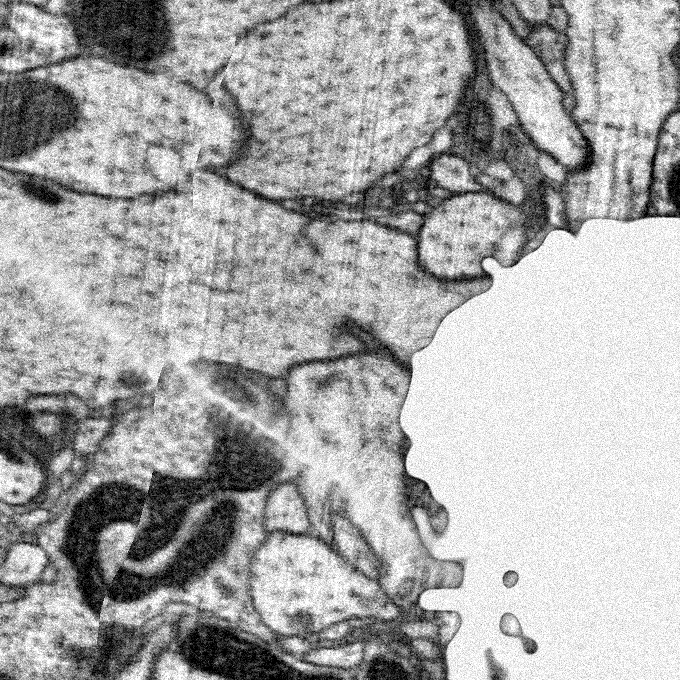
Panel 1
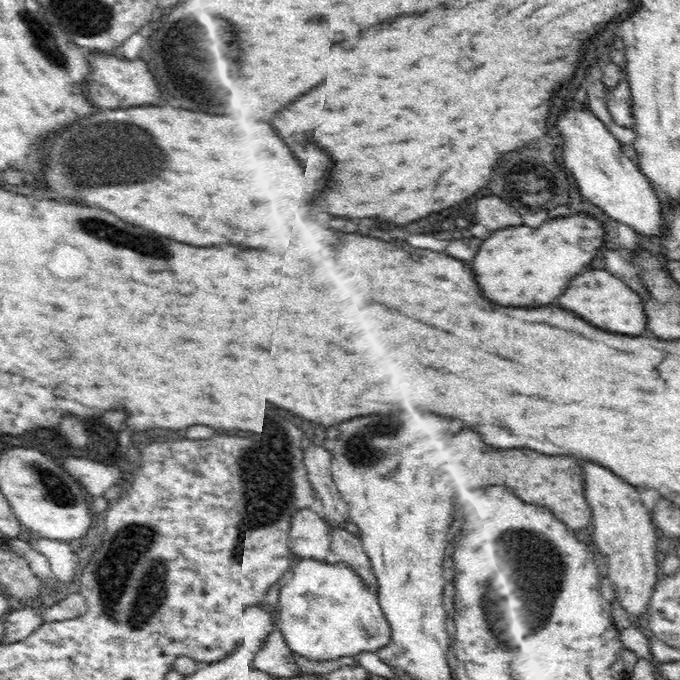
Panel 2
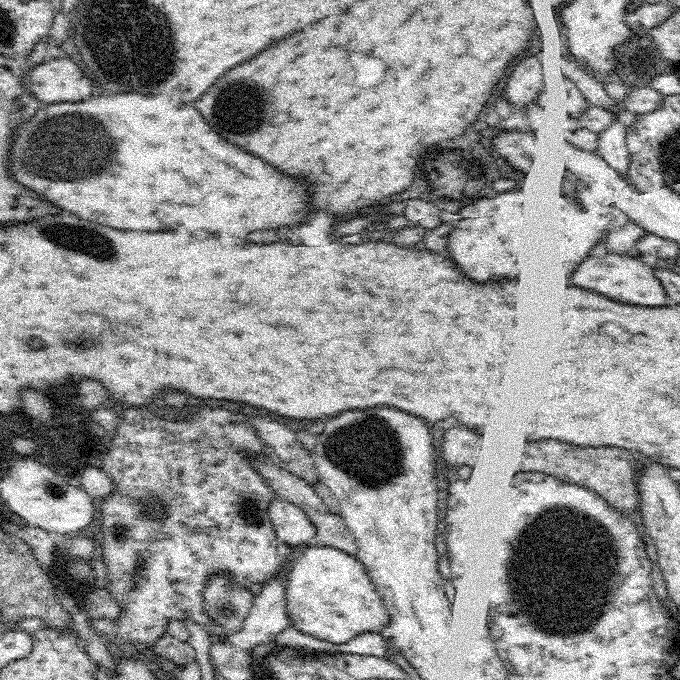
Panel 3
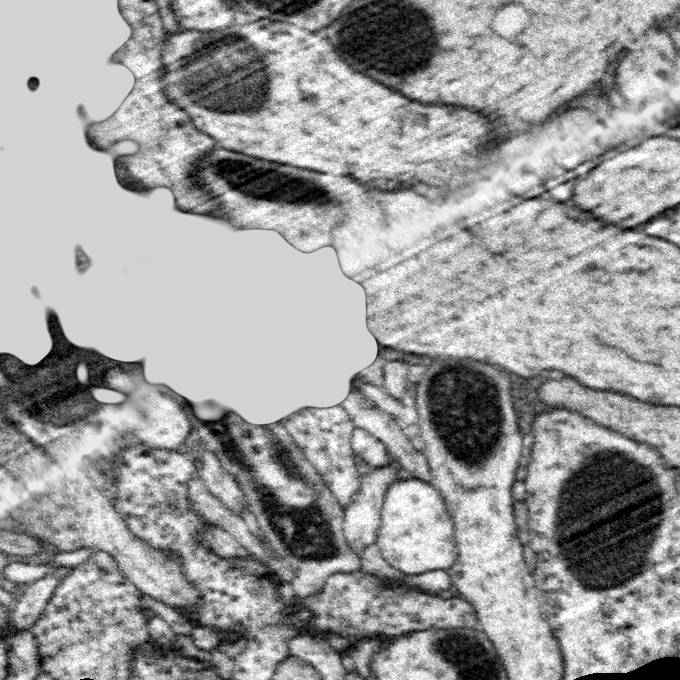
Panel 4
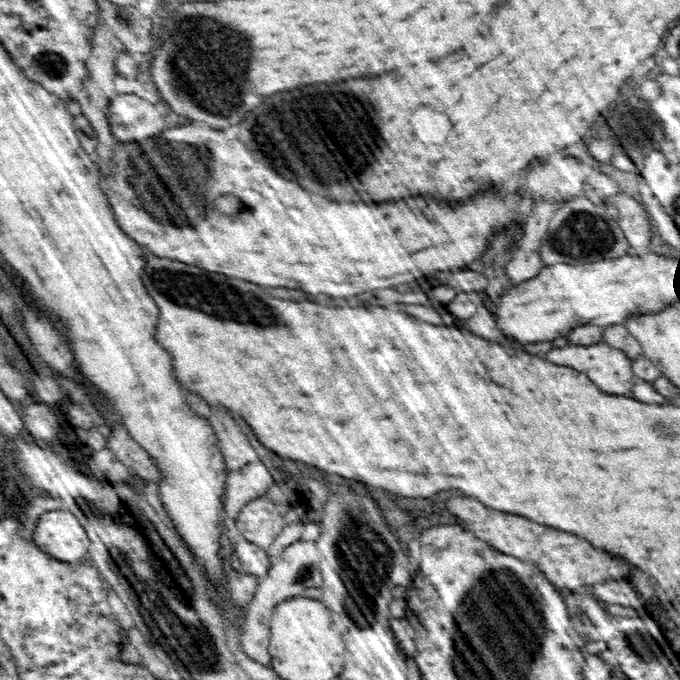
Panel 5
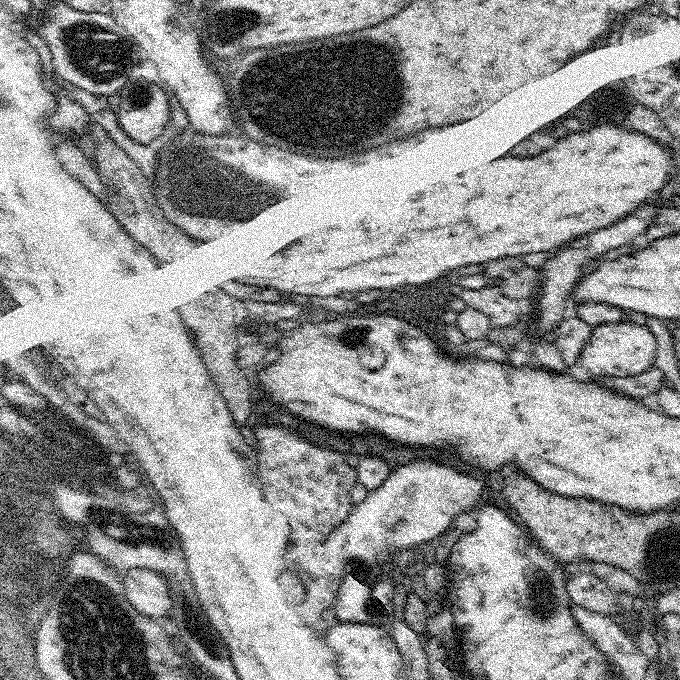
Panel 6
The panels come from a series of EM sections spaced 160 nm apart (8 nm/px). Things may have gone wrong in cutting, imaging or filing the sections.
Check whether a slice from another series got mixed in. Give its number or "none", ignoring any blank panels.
none

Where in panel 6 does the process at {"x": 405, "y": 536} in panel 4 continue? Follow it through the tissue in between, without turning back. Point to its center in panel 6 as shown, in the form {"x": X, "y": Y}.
{"x": 371, "y": 661}

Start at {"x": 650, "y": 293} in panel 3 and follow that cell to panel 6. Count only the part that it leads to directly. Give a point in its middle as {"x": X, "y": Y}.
{"x": 625, "y": 349}

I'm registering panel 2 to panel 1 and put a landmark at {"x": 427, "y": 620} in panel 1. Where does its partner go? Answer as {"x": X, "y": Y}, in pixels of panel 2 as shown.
{"x": 434, "y": 650}

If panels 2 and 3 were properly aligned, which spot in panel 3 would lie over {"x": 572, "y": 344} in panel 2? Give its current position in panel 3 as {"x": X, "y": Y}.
{"x": 570, "y": 320}

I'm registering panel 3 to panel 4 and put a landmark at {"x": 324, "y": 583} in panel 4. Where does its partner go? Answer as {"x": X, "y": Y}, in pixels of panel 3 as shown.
{"x": 260, "y": 659}

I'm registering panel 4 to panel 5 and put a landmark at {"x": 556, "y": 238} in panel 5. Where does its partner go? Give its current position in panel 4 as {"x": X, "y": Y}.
{"x": 670, "y": 118}

